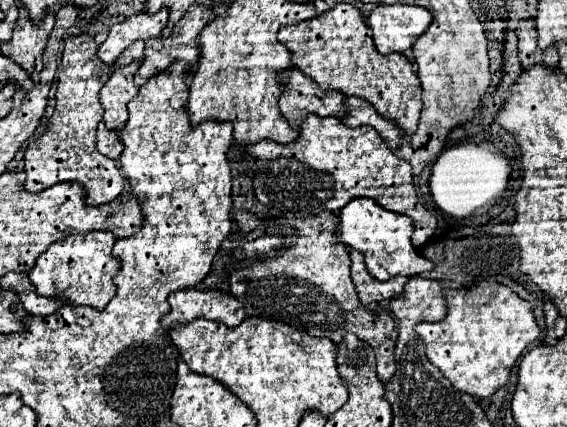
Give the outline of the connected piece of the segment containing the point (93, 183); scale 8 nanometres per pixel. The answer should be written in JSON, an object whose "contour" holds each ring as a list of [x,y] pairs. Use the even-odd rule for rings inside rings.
{"contour":[[[88,34],[66,40],[62,70],[58,74],[56,110],[50,118],[48,130],[38,140],[34,140],[24,154],[24,188],[28,192],[40,192],[58,182],[72,180],[82,184],[88,206],[100,206],[116,200],[124,188],[124,178],[116,162],[96,150],[96,126],[104,112],[98,100],[98,92],[114,72],[114,66],[104,66],[96,52],[98,44]]]}

